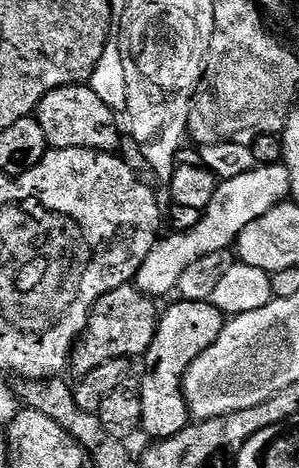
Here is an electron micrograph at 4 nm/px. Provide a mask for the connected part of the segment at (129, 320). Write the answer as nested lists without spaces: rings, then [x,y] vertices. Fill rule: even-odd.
[[[127,285],[112,289],[112,293],[100,297],[97,305],[90,309],[86,328],[75,341],[74,349],[70,353],[69,370],[74,370],[75,376],[81,377],[113,359],[129,360],[130,355],[145,356],[154,340],[159,318],[159,304],[138,290],[137,286]]]

